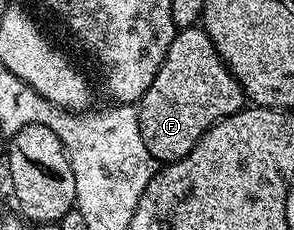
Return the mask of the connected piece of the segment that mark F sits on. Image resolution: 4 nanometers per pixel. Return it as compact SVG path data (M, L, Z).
M203 27L182 28L177 31L174 42L170 42L170 50L166 50L166 58L154 74L154 82L150 82L150 90L138 102L140 109L140 129L142 142L146 142L146 150L157 162L181 160L204 135L227 116L245 107L246 97L240 88L240 83L232 77L231 70L225 66L224 60L218 54L214 42L205 34Z

